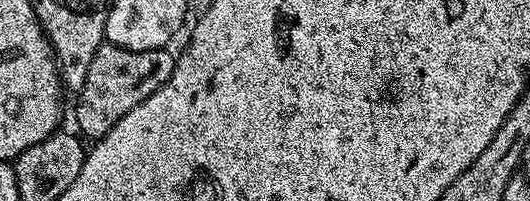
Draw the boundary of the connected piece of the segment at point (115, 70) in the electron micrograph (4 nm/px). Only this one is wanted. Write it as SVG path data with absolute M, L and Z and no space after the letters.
M109 44L96 48L88 76L84 76L84 88L76 94L78 107L74 110L74 118L78 121L77 133L83 139L97 140L112 132L121 118L128 116L136 104L148 100L148 96L152 96L152 92L159 90L172 76L176 58L170 52L166 48L136 52Z

